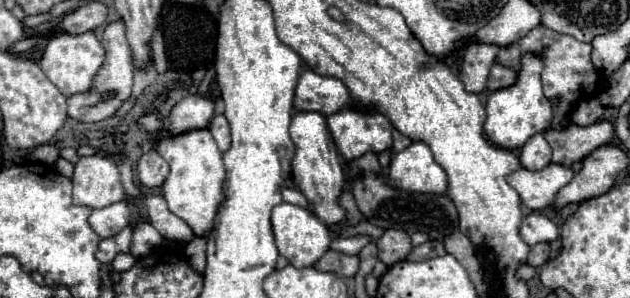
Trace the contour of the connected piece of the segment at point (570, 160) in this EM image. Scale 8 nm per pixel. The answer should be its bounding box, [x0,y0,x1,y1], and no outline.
[543,120,613,166]

